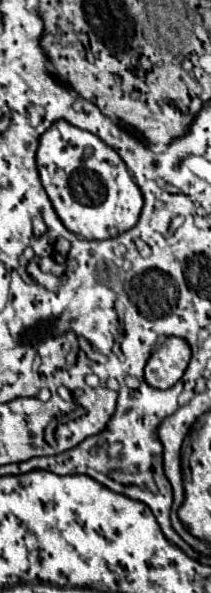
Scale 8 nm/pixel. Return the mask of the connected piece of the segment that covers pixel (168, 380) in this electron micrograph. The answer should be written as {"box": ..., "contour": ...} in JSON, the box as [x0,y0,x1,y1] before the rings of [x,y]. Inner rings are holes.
{"box":[144,337,190,389],"contour":[[[168,337],[146,363],[144,369],[146,383],[156,389],[172,387],[186,371],[188,361],[190,361],[188,343],[178,337]]]}

